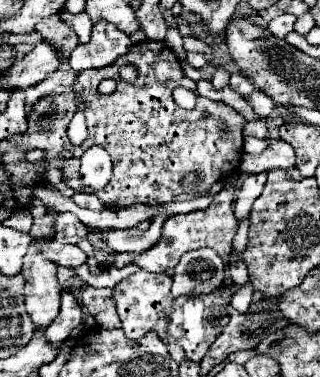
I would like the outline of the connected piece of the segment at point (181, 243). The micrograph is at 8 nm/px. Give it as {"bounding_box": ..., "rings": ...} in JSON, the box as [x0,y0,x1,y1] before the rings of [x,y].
{"bounding_box":[115,183,237,273],"rings":[[[228,183],[213,201],[203,209],[195,209],[183,215],[171,215],[165,223],[163,223],[163,235],[159,239],[159,243],[149,249],[147,253],[141,255],[117,255],[115,257],[115,267],[123,267],[127,263],[135,263],[145,271],[151,273],[165,273],[165,269],[175,267],[179,263],[179,257],[187,251],[193,249],[201,249],[201,247],[211,247],[219,253],[219,257],[223,257],[223,263],[229,263],[229,255],[231,255],[231,241],[233,235],[237,231],[237,219],[233,212],[233,203],[235,199],[236,185]]]}

